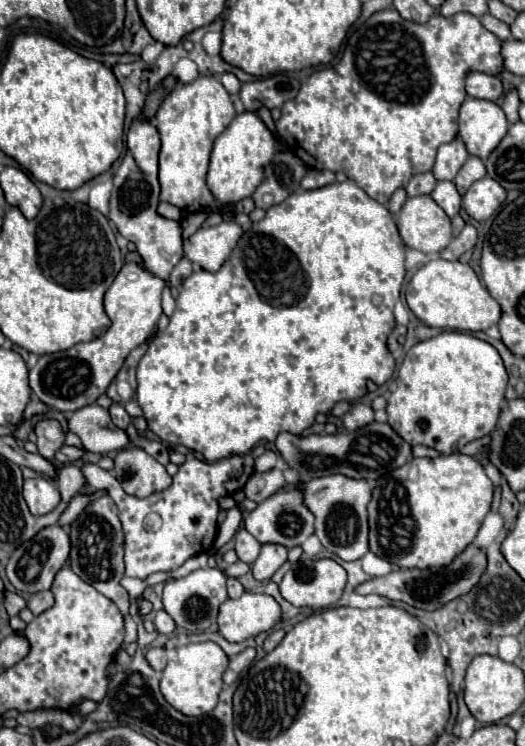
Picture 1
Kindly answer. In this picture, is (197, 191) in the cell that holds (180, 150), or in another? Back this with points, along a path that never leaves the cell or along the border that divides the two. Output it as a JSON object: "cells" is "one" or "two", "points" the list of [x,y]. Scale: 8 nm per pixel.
{"cells":"one","points":[[193,170]]}

